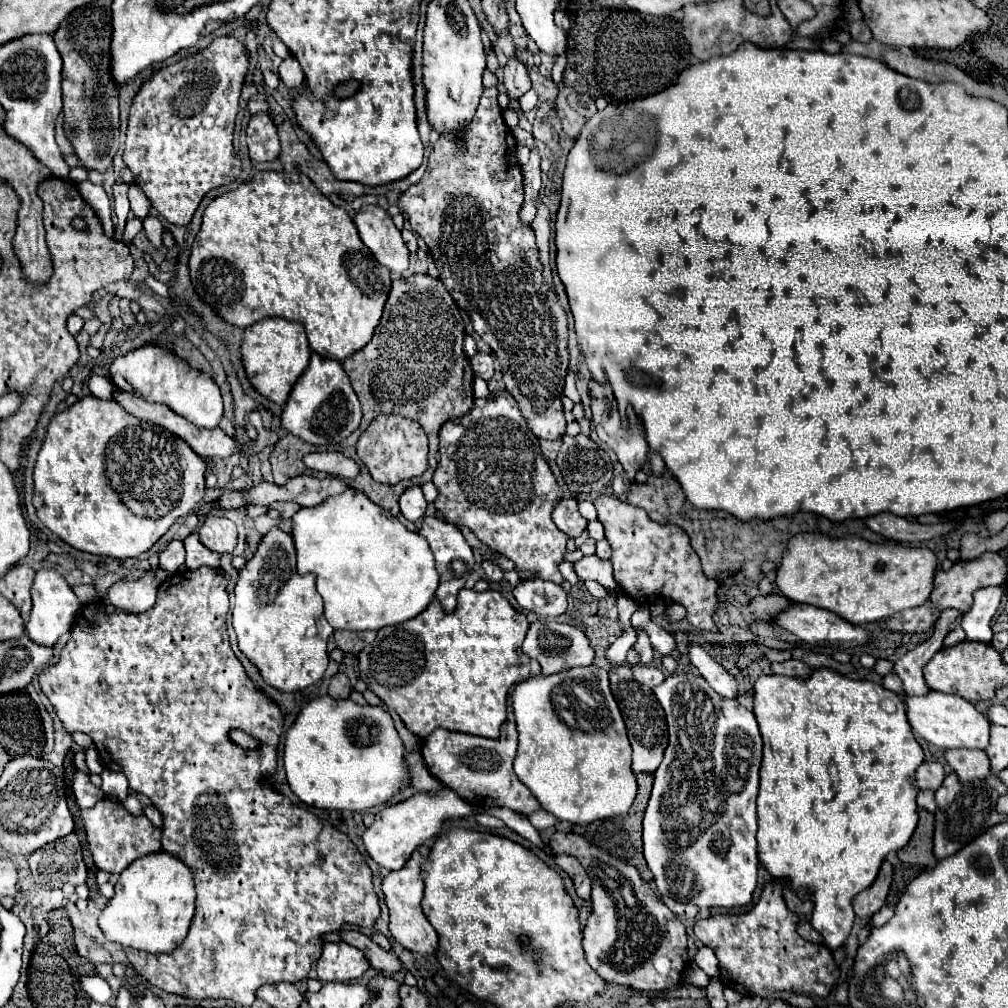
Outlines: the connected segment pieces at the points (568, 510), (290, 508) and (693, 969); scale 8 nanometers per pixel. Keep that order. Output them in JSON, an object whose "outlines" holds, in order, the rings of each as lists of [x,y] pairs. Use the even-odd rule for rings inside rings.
{"outlines":[[[[564,498],[554,510],[554,524],[570,538],[578,538],[586,530],[588,520],[580,516],[576,498]]],[[[272,502],[268,508],[276,508],[282,514],[282,518],[290,518],[300,506],[294,502]]],[[[690,962],[686,966],[686,970],[684,970],[684,984],[686,986],[702,986],[704,988],[708,984],[708,976],[694,962]]]]}

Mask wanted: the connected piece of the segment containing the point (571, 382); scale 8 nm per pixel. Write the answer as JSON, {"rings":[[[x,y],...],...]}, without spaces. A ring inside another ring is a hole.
{"rings":[[[571,370],[568,371],[563,387],[563,395],[567,396],[574,404],[581,401],[575,383],[576,375]]]}

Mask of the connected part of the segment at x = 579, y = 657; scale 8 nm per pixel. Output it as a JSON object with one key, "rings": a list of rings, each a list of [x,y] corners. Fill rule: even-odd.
{"rings":[[[552,618],[550,624],[538,624],[538,622],[530,624],[530,630],[522,644],[522,652],[540,664],[542,674],[556,674],[562,670],[570,670],[574,666],[590,666],[594,660],[594,650],[584,632],[578,630],[576,626],[556,622]]]}

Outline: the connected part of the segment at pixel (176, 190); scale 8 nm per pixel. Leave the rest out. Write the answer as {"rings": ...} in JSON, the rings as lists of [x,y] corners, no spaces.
{"rings":[[[234,36],[216,38],[206,50],[156,72],[136,94],[128,118],[128,138],[124,162],[134,174],[134,182],[144,190],[154,208],[172,224],[188,224],[202,196],[222,184],[234,182],[240,174],[240,160],[232,148],[232,132],[239,111],[239,98],[248,74],[250,56],[246,46]]]}

